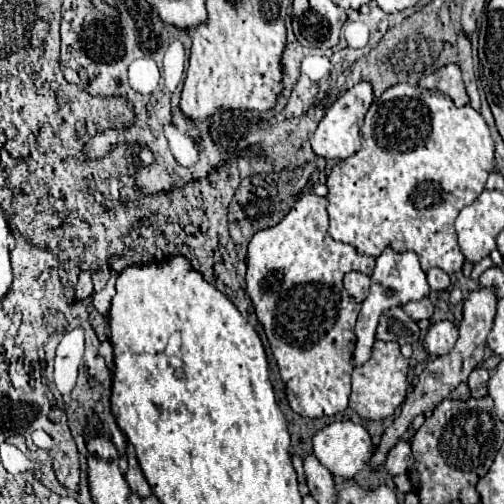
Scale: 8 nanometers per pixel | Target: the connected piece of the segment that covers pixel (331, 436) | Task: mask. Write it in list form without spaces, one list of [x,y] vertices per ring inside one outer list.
[[[334,421],[324,425],[312,435],[312,455],[334,475],[342,479],[352,479],[360,469],[368,465],[368,455],[372,449],[372,439],[362,425],[352,421]]]

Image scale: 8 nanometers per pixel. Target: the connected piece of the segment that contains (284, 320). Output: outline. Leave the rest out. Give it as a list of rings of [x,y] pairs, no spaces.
[[[314,193],[302,195],[278,225],[262,229],[252,237],[246,259],[246,293],[252,301],[258,321],[266,331],[272,355],[280,369],[280,377],[286,385],[288,403],[304,417],[332,417],[348,407],[350,373],[354,369],[352,353],[356,345],[354,323],[360,305],[348,299],[342,277],[348,271],[362,271],[370,275],[376,263],[374,257],[360,255],[352,245],[334,241],[328,235],[326,205],[326,197],[318,197]]]

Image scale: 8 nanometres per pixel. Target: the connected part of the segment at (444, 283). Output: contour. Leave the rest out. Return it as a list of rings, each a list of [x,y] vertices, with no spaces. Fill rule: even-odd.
[[[430,269],[426,271],[428,275],[428,285],[432,291],[444,291],[450,287],[450,277],[446,273],[442,273],[442,269]]]

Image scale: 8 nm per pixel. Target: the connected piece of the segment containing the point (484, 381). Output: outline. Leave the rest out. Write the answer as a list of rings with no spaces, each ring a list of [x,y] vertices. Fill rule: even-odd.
[[[476,367],[468,377],[468,387],[474,399],[480,399],[488,393],[488,371],[484,367]]]

